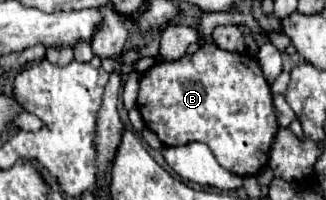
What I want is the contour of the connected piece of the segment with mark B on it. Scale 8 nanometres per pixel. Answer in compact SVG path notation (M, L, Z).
M203 44L191 56L185 54L179 60L159 62L151 66L139 80L137 108L147 128L153 130L165 146L185 146L189 142L203 142L211 148L223 168L241 178L257 176L263 168L267 168L269 150L279 130L273 94L257 58L253 58L251 54L231 54L219 50L215 44Z

